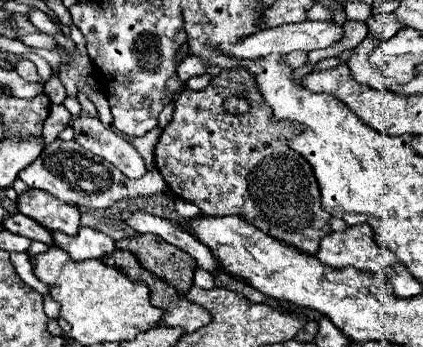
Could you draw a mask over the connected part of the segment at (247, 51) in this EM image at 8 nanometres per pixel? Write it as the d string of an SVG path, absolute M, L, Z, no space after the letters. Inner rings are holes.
M302 21L302 23L292 23L292 25L278 25L272 29L262 29L234 45L222 43L220 51L236 57L236 59L260 59L270 53L292 53L292 51L314 51L314 49L324 49L334 45L344 37L344 27L334 23L334 21Z

